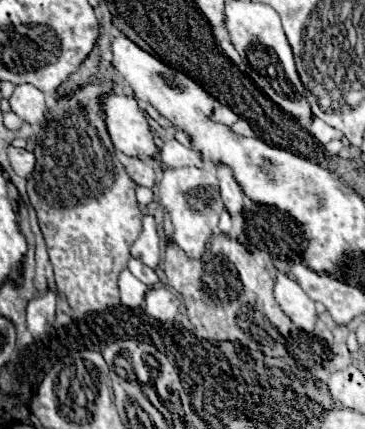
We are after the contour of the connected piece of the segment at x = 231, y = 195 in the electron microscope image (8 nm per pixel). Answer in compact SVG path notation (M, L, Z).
M221 165L215 167L215 173L221 181L219 189L221 189L221 197L223 197L223 203L229 211L229 215L231 217L241 215L245 211L245 199L243 199L243 193L241 193L237 181L233 181L233 173L229 173L229 169L225 169Z

